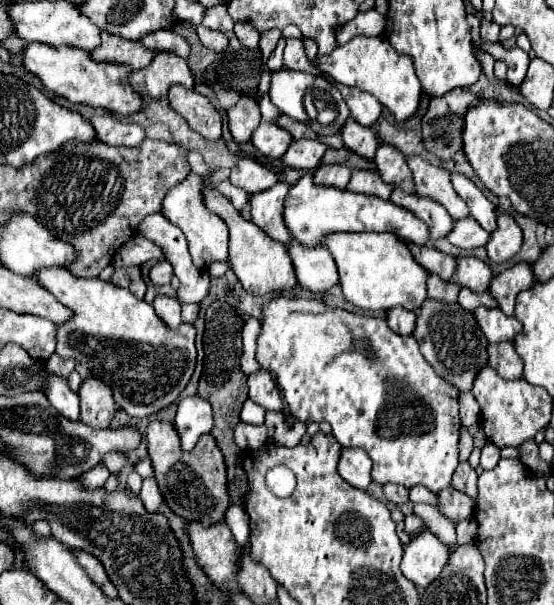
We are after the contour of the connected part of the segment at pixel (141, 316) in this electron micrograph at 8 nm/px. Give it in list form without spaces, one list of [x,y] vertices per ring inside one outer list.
[[[41,269],[37,279],[49,293],[55,295],[59,303],[73,311],[73,319],[57,325],[57,355],[81,361],[83,367],[109,383],[115,393],[115,401],[123,411],[127,411],[131,417],[149,417],[179,397],[195,369],[197,351],[193,325],[181,323],[177,329],[169,329],[157,317],[153,305],[149,305],[145,299],[137,299],[127,289],[101,279],[81,279],[71,275],[67,269]]]

